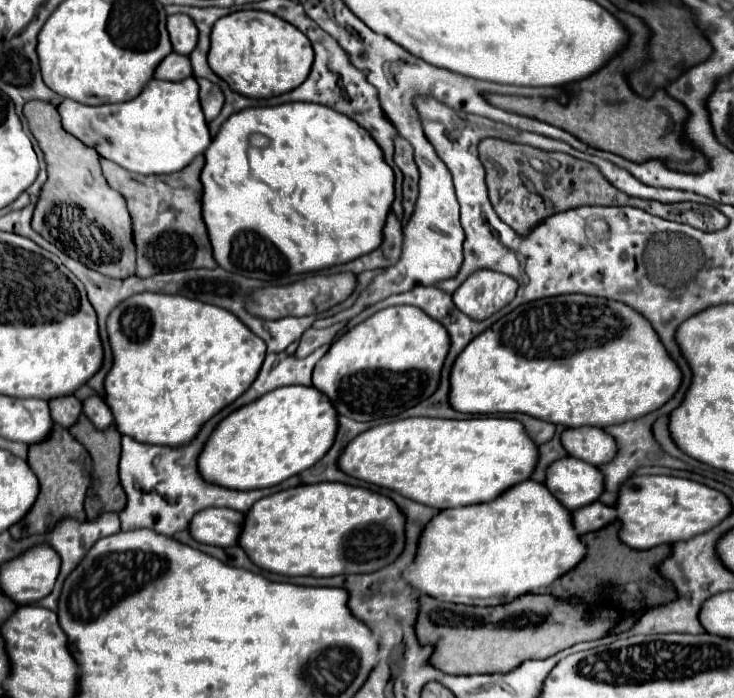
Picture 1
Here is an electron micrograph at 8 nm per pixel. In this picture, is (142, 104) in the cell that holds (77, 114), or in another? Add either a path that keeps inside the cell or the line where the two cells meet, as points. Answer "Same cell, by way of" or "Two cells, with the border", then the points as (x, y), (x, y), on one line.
Same cell, by way of (94, 120), (117, 131), (127, 127)

